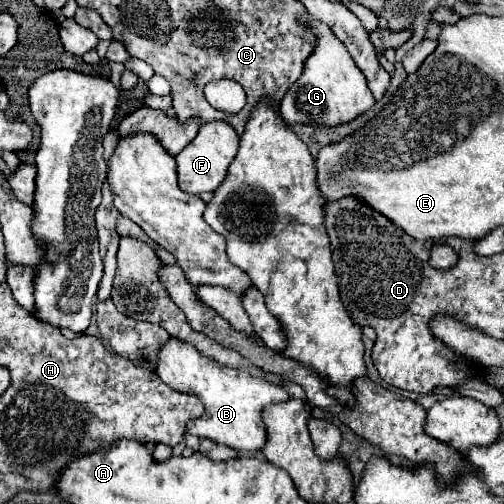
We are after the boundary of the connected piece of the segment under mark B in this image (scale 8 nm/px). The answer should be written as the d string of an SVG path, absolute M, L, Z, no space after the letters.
M169 339L159 351L159 361L155 373L175 391L195 395L205 405L205 415L187 423L187 433L195 437L207 437L215 443L227 445L239 453L261 451L267 443L267 431L263 425L263 409L267 405L283 403L289 399L287 391L265 379L251 377L245 371L227 369L225 365L215 365L215 361L203 357L193 345L179 339Z

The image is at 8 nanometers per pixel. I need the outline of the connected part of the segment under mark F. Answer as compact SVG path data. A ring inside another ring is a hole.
M213 121L213 123L201 125L195 139L189 141L185 149L175 155L179 187L191 195L213 193L227 177L227 167L235 159L237 149L239 149L239 135L231 125L227 125L225 121Z

